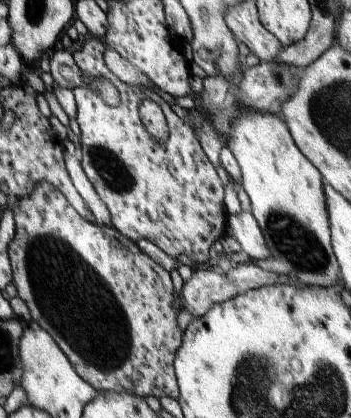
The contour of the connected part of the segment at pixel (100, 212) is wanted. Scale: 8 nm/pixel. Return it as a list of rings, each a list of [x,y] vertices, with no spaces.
[[[65,139],[64,143],[64,166],[72,180],[72,184],[76,187],[78,194],[82,200],[86,202],[88,209],[95,217],[96,223],[102,226],[114,227],[111,220],[111,213],[108,207],[100,196],[98,195],[92,182],[88,179],[87,175],[82,169],[81,161],[76,156],[76,149],[74,143],[70,139]]]

